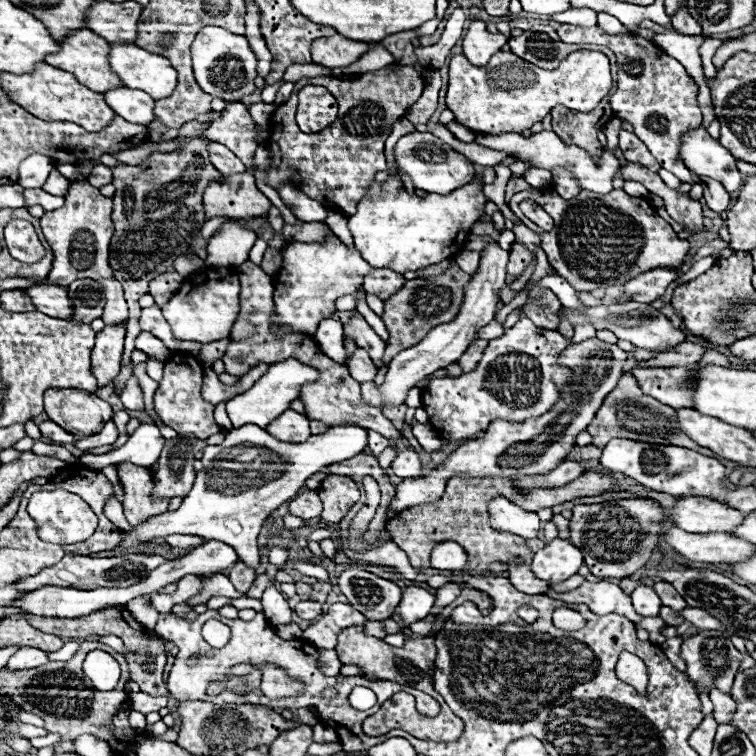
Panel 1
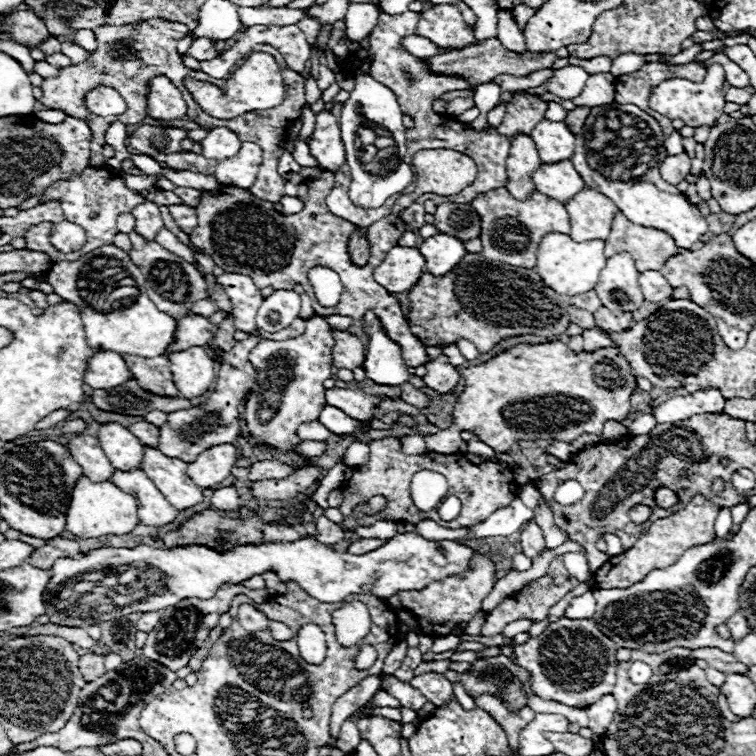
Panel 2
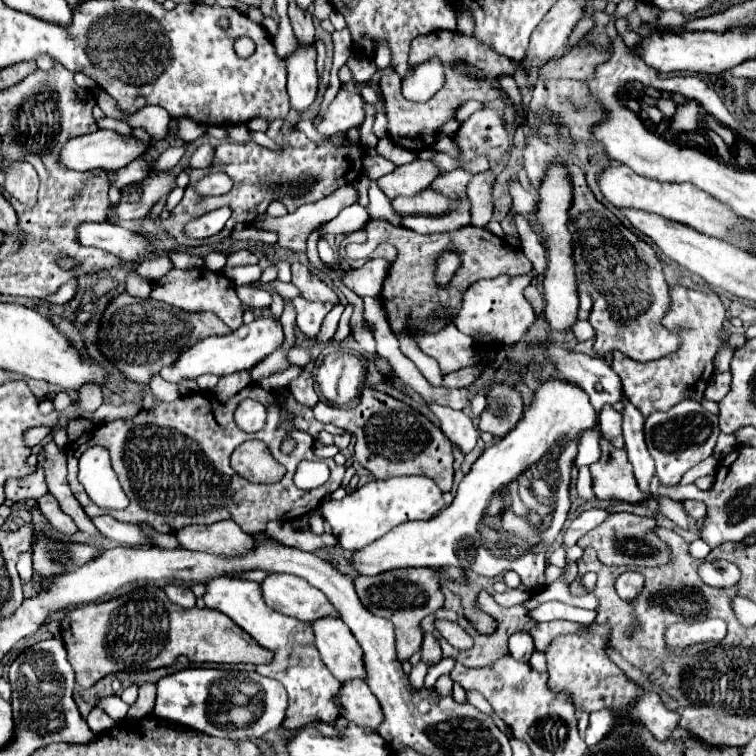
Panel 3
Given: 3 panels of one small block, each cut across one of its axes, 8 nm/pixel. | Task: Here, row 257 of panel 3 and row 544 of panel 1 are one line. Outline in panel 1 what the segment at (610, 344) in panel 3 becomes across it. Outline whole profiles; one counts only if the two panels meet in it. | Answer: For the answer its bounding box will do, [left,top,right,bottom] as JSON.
[570,498,666,578]

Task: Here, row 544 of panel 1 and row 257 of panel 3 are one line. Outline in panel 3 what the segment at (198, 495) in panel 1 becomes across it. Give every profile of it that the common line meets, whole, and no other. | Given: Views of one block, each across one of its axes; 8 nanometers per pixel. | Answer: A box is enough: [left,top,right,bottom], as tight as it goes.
[76,222,258,268]

